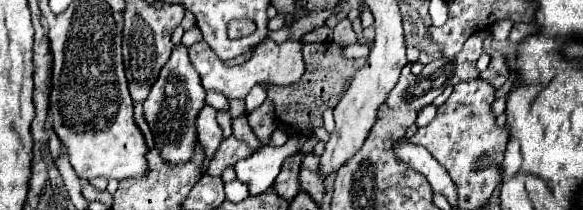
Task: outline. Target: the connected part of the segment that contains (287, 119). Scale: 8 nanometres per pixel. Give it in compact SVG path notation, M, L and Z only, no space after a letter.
M332 41L308 43L304 45L302 55L306 63L306 73L296 85L290 85L290 87L278 87L278 85L266 85L266 83L260 83L260 85L266 87L268 101L274 105L278 121L304 137L312 137L312 131L322 127L322 113L326 109L336 107L336 103L344 95L344 89L350 85L354 73L364 63L362 59L346 59L342 55L342 47Z

